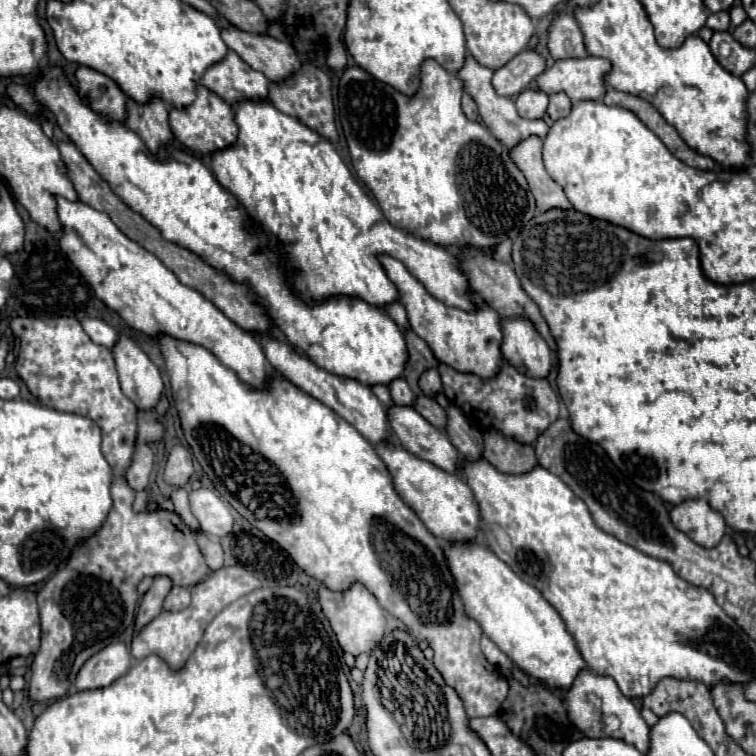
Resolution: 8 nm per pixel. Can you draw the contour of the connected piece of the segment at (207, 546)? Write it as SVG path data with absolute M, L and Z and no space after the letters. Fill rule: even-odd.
M197 531L197 545L201 547L201 553L205 557L205 563L215 571L215 569L221 569L223 565L223 551L221 551L221 545L217 539L205 535L203 531Z

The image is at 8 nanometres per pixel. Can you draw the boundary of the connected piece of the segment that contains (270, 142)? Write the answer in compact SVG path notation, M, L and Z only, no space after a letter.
M237 101L235 103L235 123L239 127L237 141L223 149L215 151L211 155L211 169L217 177L217 181L229 189L241 205L247 209L251 219L263 227L263 231L269 235L273 247L281 247L285 253L289 253L289 261L295 273L291 275L291 285L295 287L297 295L305 301L321 301L331 295L353 295L359 297L375 307L389 305L397 301L397 289L385 275L385 269L377 261L379 253L387 253L399 261L405 263L405 267L415 275L425 289L443 301L445 305L453 305L459 309L473 309L473 297L467 277L459 271L459 257L451 255L439 245L433 245L429 241L423 241L407 231L401 231L393 227L381 207L359 187L359 183L349 173L347 165L339 157L333 143L317 131L305 127L297 117L285 115L277 111L269 101Z

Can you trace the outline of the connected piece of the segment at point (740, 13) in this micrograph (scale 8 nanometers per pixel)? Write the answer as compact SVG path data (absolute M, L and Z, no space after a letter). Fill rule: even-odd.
M731 7L729 13L731 13L731 25L729 25L728 31L733 33L735 27L747 19L747 13L743 11L743 7Z

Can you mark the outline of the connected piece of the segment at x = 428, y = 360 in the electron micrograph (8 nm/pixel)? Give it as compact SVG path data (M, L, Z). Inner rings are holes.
M407 329L403 333L405 337L405 343L407 343L407 363L405 363L405 379L409 383L410 388L417 395L421 394L418 380L419 375L425 371L425 369L431 369L431 367L437 367L437 359L433 357L431 349L427 347L427 343L417 337L411 329Z

